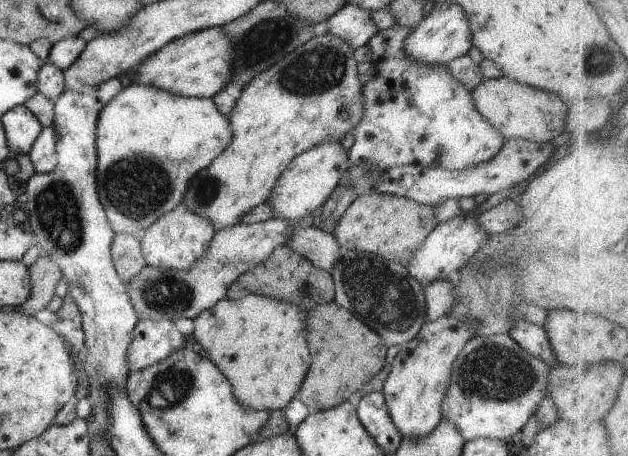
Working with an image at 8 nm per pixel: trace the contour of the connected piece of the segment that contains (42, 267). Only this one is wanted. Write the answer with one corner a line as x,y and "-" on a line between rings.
41,253
40,257
28,267
30,273
30,297
24,305
18,307
23,314
34,316
38,311
46,308
54,297
54,288
64,277
56,261
48,257
48,253

